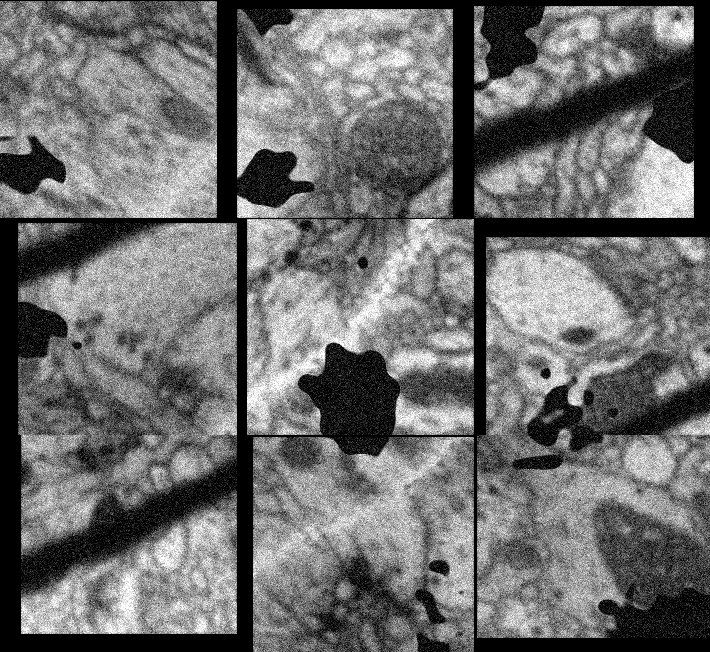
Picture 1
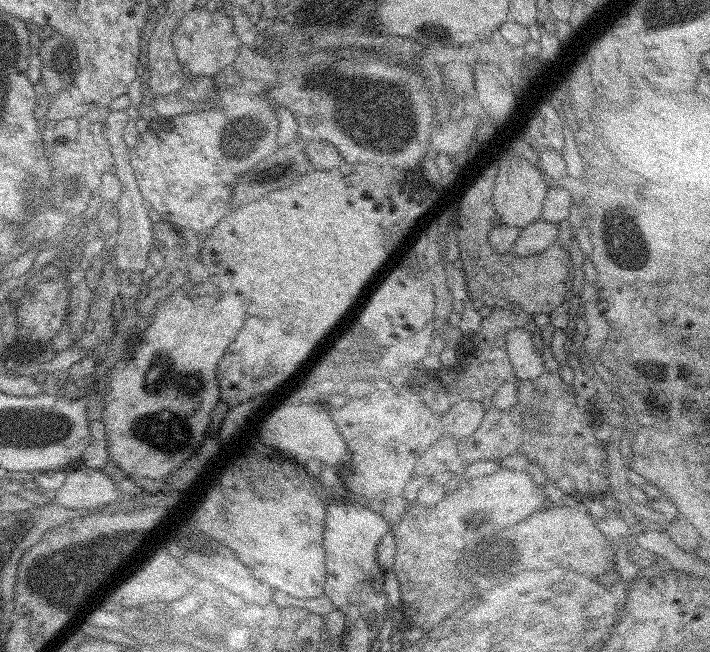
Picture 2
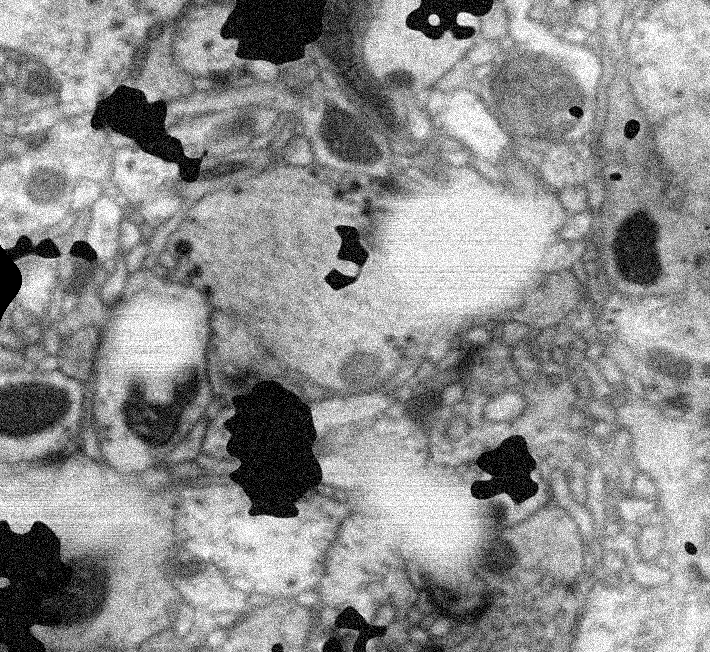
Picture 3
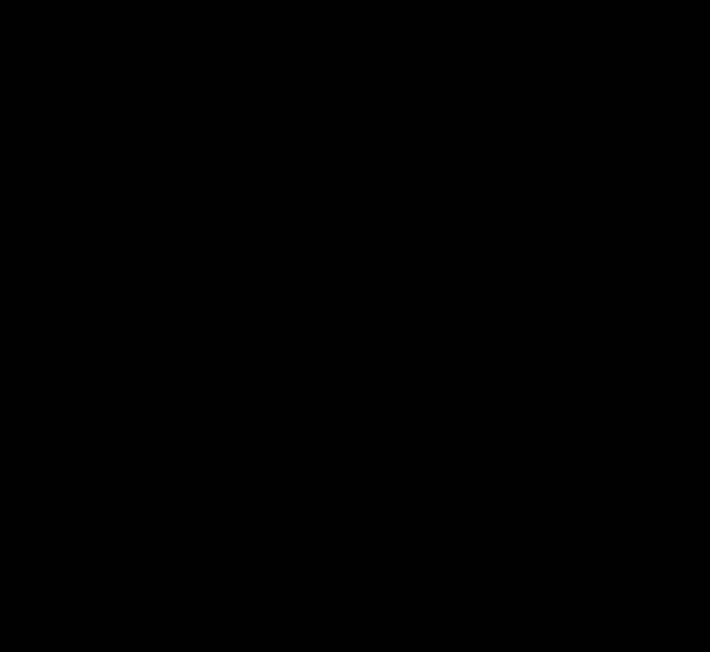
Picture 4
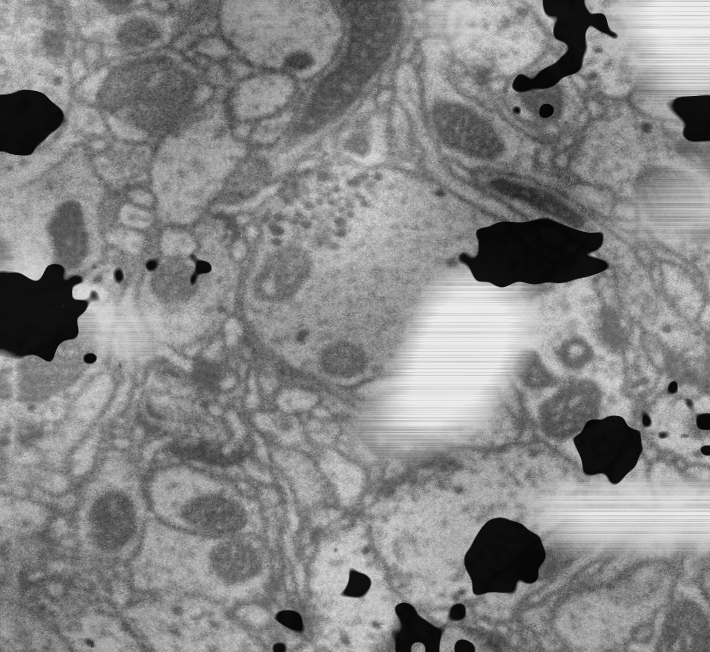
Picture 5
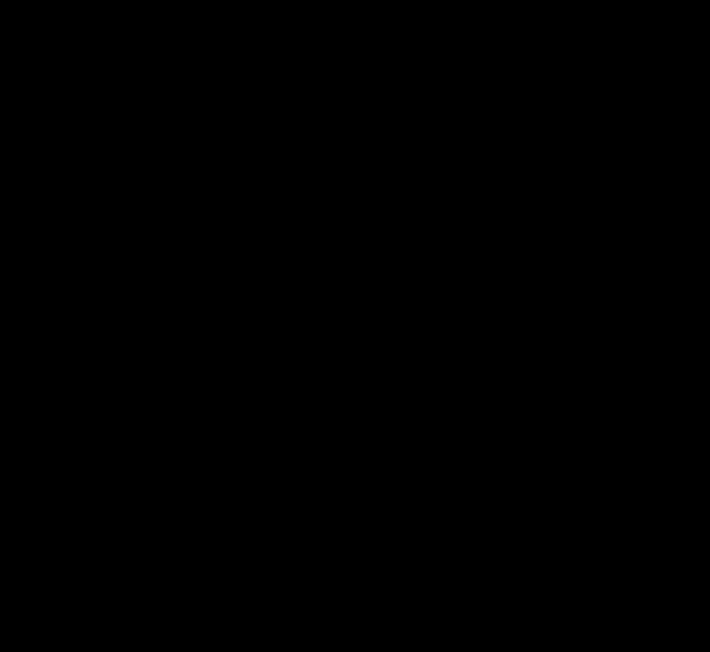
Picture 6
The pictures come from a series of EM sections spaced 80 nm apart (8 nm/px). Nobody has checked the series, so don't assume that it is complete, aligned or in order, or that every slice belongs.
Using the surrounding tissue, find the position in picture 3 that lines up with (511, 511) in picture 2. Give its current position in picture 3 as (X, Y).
(511, 509)

